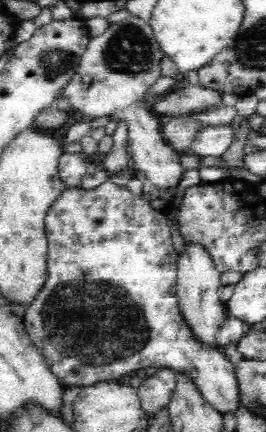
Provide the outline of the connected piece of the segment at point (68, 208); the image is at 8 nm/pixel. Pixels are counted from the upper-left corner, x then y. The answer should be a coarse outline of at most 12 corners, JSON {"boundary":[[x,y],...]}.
{"boundary":[[63,191],[24,330],[64,385],[233,364],[181,314],[167,215]]}

